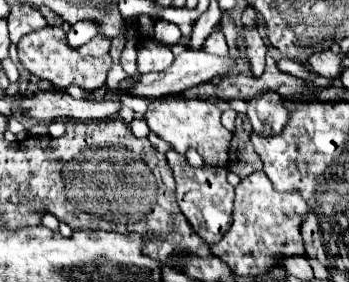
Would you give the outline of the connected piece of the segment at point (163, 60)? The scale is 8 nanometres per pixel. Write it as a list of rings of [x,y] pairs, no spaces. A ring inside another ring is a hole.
[[[146,41],[144,47],[136,49],[138,51],[138,71],[140,73],[150,73],[150,71],[162,71],[168,65],[172,65],[174,55],[168,45],[162,45],[158,41]]]

